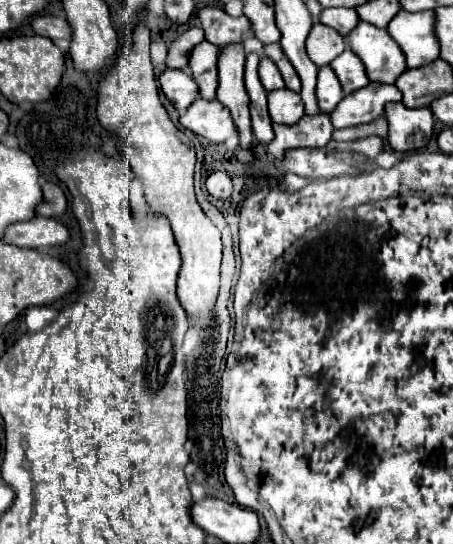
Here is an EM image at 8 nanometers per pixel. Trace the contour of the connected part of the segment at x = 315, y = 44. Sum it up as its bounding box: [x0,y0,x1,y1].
[306,24,346,68]

